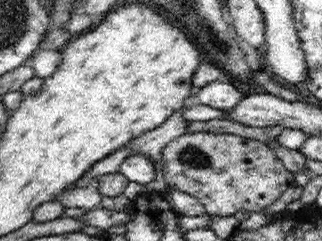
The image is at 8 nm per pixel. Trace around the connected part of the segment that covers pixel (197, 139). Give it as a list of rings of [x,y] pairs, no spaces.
[[[187,133],[173,139],[159,155],[162,156],[163,177],[170,188],[197,197],[212,216],[232,216],[240,209],[258,212],[274,203],[286,189],[295,186],[295,174],[286,169],[267,142],[246,139],[232,133]]]

